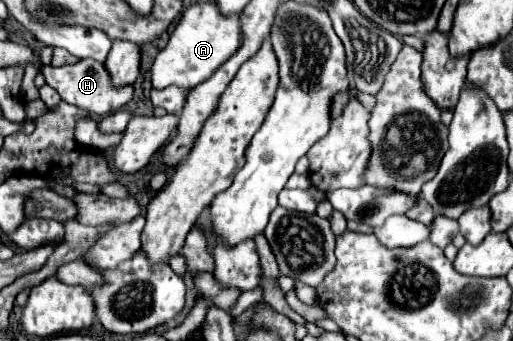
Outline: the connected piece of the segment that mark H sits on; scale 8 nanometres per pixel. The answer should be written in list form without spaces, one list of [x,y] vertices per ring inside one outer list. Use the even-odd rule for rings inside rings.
[[[80,60],[72,66],[44,66],[42,74],[46,78],[46,84],[52,86],[64,102],[74,104],[86,112],[90,112],[90,116],[104,116],[110,112],[118,112],[130,98],[134,88],[132,86],[120,86],[120,88],[112,88],[112,84],[108,82],[108,72],[104,70],[102,62],[92,62],[92,60]]]

